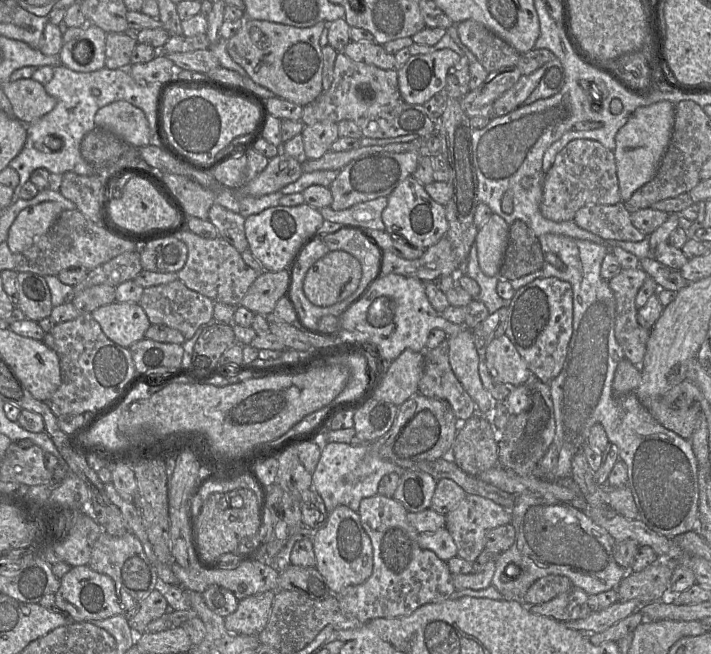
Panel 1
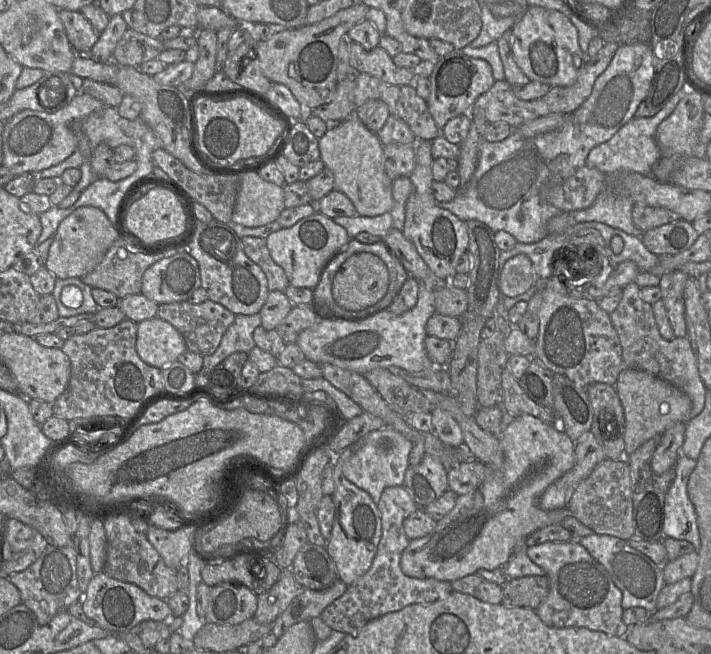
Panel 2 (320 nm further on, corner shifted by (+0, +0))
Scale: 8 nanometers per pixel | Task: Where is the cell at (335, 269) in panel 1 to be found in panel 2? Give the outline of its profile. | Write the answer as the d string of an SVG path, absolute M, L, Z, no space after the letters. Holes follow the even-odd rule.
M370 252L351 255L337 271L332 283L336 303L348 311L373 306L387 293L389 271L384 261Z

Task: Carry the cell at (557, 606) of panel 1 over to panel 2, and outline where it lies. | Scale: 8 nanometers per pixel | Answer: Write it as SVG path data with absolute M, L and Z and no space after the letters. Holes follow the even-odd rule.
M578 540L545 542L528 547L527 555L546 571L549 593L535 609L541 621L550 628L583 627L602 631L610 636L626 637L629 627L623 622L622 592L613 583L605 568Z

